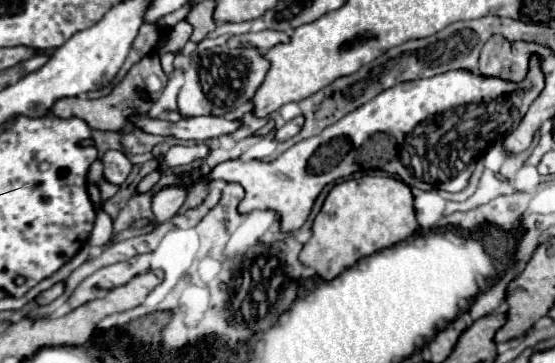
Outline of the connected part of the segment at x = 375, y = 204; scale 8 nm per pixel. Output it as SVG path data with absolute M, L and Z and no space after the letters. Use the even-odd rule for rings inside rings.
M363 176L335 184L313 222L313 236L303 246L299 260L317 270L323 280L333 280L363 256L389 248L417 230L411 188L391 176Z

